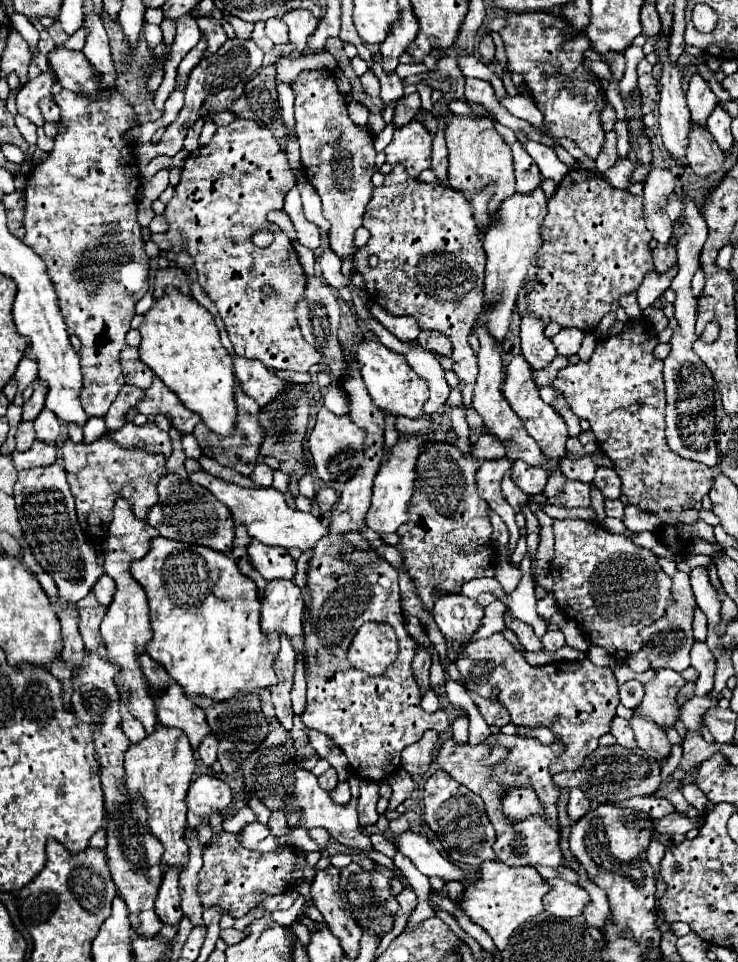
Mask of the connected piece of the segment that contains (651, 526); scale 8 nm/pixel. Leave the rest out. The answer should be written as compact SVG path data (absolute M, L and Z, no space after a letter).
M629 504L629 506L625 508L625 518L623 518L623 522L625 522L625 526L627 526L631 532L641 532L641 530L655 532L655 530L659 530L659 526L661 526L661 520L659 520L657 514L653 514L653 512L643 512L643 510L639 510L639 508L633 506L633 504Z

